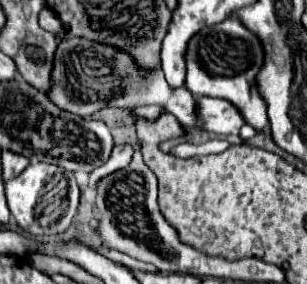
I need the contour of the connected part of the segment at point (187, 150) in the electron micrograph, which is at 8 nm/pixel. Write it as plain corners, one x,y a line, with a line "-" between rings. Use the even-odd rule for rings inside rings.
182,141
182,143
174,145
170,151
173,155
179,157
180,159
184,159
184,157
194,157
194,155
200,155
200,145
192,145
192,143
188,143
188,141

